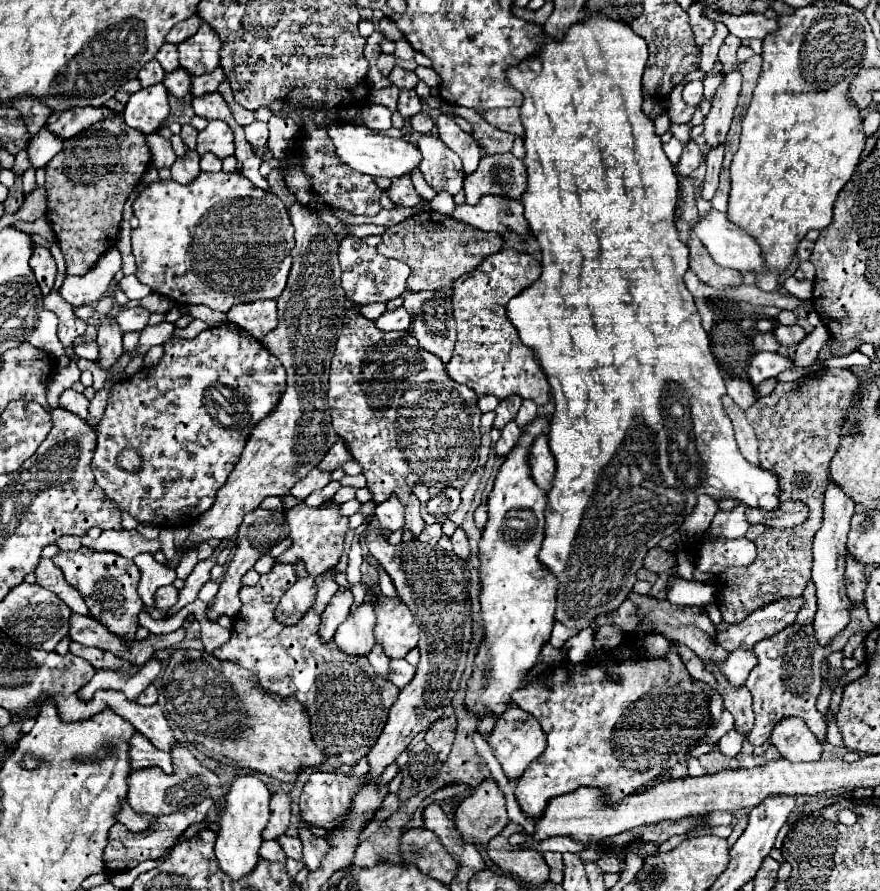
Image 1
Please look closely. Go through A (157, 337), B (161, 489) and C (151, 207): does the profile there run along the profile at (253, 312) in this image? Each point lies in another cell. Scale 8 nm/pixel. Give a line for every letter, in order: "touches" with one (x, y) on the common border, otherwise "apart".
A: apart
B: touches (246, 332)
C: touches (249, 302)

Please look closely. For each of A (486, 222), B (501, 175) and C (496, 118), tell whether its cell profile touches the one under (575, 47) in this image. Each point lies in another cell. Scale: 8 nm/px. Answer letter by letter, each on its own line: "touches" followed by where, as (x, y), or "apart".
A: touches (524, 216)
B: touches (527, 178)
C: touches (521, 122)

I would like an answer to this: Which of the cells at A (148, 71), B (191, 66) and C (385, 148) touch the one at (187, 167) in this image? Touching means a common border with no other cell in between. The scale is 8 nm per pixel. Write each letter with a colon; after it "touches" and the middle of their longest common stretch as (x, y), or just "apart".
A: apart
B: apart
C: apart

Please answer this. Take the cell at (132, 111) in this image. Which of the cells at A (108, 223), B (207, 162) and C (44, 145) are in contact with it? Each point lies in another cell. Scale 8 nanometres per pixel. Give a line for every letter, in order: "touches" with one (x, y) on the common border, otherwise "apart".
A: touches (134, 128)
B: apart
C: apart

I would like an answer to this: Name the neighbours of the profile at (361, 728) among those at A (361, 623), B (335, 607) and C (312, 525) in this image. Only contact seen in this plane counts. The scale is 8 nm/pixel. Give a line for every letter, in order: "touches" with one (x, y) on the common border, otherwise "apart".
A: touches (347, 652)
B: touches (320, 619)
C: touches (293, 563)

